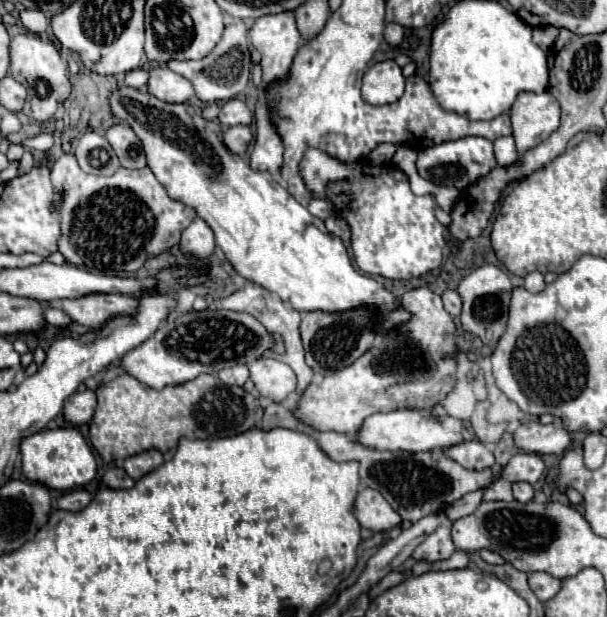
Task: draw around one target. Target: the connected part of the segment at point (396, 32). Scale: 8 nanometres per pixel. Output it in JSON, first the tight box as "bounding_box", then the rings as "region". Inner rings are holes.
{"bounding_box":[384,24,404,46],"region":[[[386,24],[384,38],[390,46],[398,46],[402,42],[402,36],[404,36],[404,30],[402,30],[400,24]]]}

